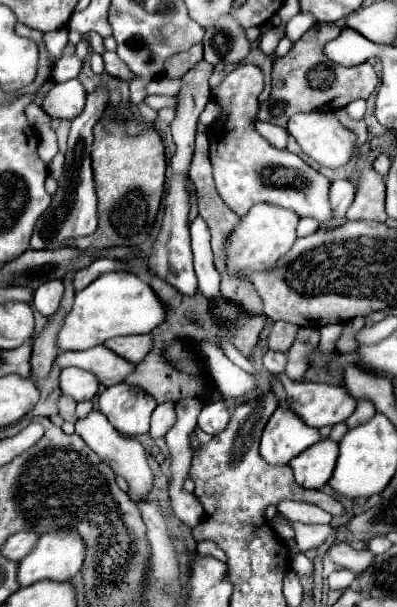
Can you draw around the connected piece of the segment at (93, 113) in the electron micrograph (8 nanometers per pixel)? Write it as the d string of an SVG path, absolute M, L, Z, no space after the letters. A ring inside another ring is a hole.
M99 87L95 93L87 95L85 109L79 117L73 119L67 155L65 155L65 175L59 181L59 189L53 195L49 209L41 215L35 225L35 233L31 237L31 249L63 249L67 239L77 239L91 235L97 229L97 197L93 187L93 171L91 171L91 143L93 143L93 125L101 119L109 101L109 91Z

